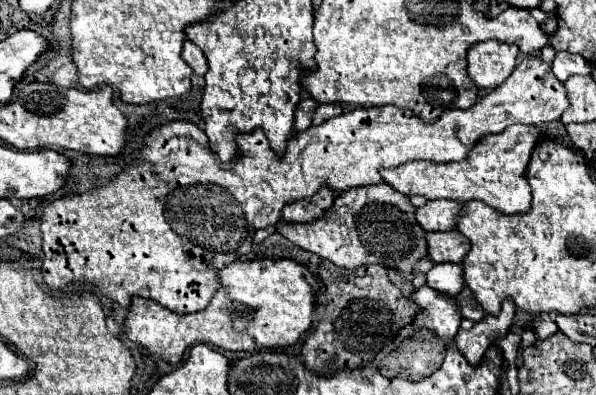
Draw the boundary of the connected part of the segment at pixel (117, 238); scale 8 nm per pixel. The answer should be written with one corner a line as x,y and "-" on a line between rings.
527,56
503,86
485,94
469,110
449,110
437,122
427,124
411,110
401,110
397,106
355,108
319,126
309,126
309,130
297,132
291,142
287,142
283,156
275,154
263,130
255,128
235,136
241,156
235,158
235,162
221,162
209,148
201,126
173,120
149,130
135,164
125,166
107,186
57,198
43,208
43,278
51,290
97,286
109,300
123,308
129,308
133,296
145,296
177,312
203,310
209,304
211,294
219,288
215,270
245,256
251,250
255,230
277,224
281,220
281,208
287,202
311,198
323,184
331,184
337,194
355,186
379,184
379,168
393,168
411,160
433,160
441,164
463,160
483,134
503,132
511,124
553,122
561,118
567,106
569,98
565,86
553,76
551,66
537,56

